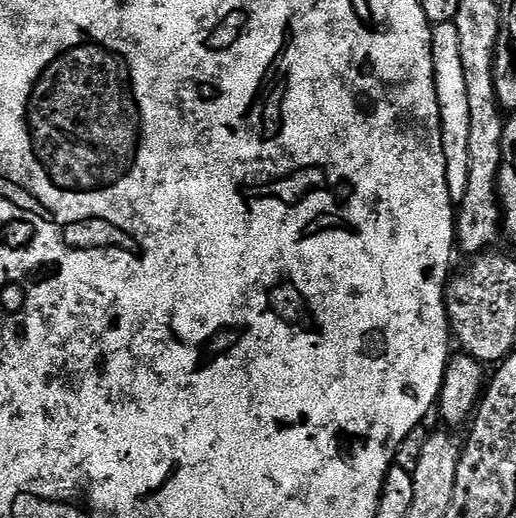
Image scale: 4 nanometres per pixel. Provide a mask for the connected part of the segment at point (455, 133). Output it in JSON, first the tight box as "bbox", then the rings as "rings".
{"bbox":[433,21,469,204],"rings":[[[456,21],[438,22],[433,26],[433,71],[435,72],[435,88],[439,96],[443,156],[447,160],[447,188],[451,192],[451,200],[455,204],[460,204],[463,196],[467,196],[467,176],[469,175],[469,152],[467,150],[469,109],[467,108],[467,80],[463,76],[463,56],[459,56],[459,32]]]}

